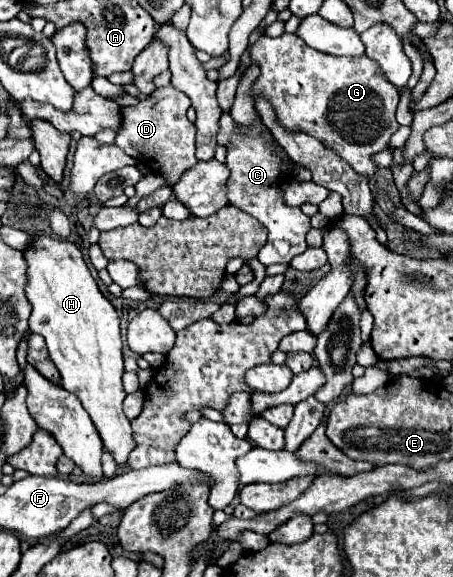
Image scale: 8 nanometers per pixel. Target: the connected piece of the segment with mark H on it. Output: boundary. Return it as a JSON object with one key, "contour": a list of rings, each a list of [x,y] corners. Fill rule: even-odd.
{"contour":[[[45,233],[29,235],[31,243],[23,251],[27,261],[25,295],[33,305],[29,329],[31,333],[43,335],[49,357],[61,373],[61,387],[77,395],[95,423],[105,449],[113,453],[117,465],[125,465],[135,441],[131,437],[131,423],[121,409],[125,391],[121,385],[123,357],[119,315],[99,291],[77,245]]]}

